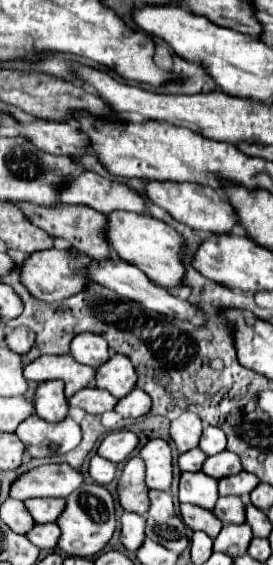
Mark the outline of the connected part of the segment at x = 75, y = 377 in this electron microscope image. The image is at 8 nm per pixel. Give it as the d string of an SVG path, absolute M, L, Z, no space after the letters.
M40 355L24 367L24 377L34 383L42 383L46 379L60 379L66 385L64 393L70 397L90 385L90 381L94 379L94 371L94 367L82 365L70 355Z

